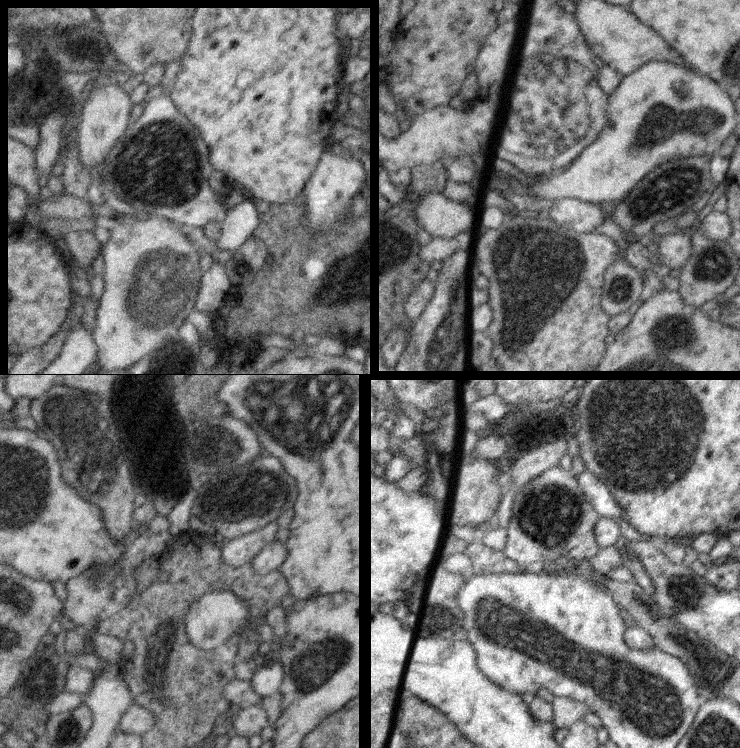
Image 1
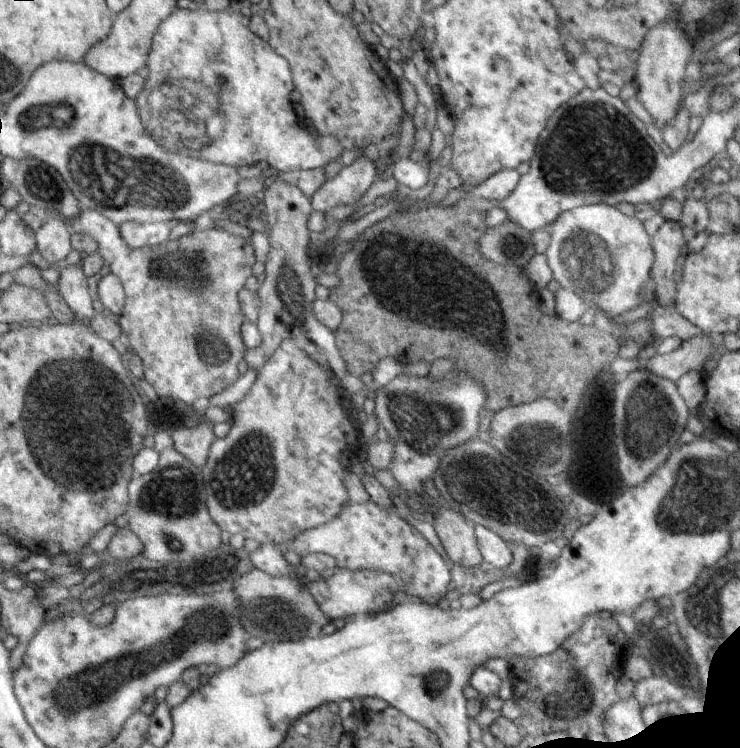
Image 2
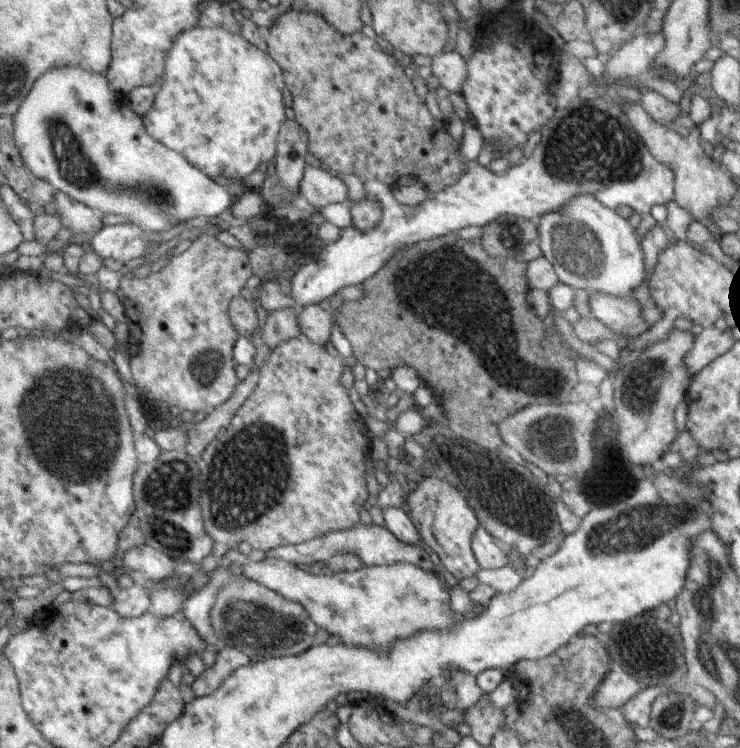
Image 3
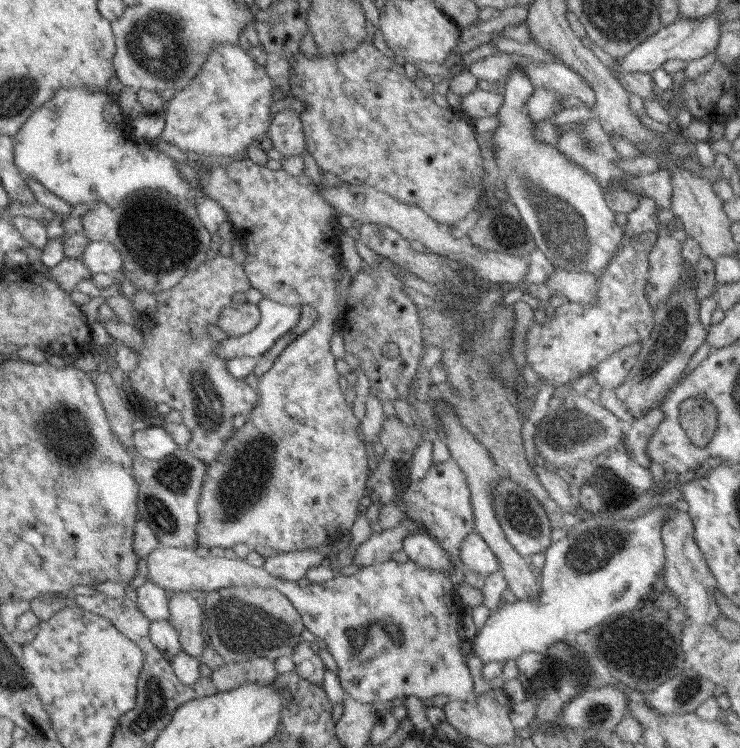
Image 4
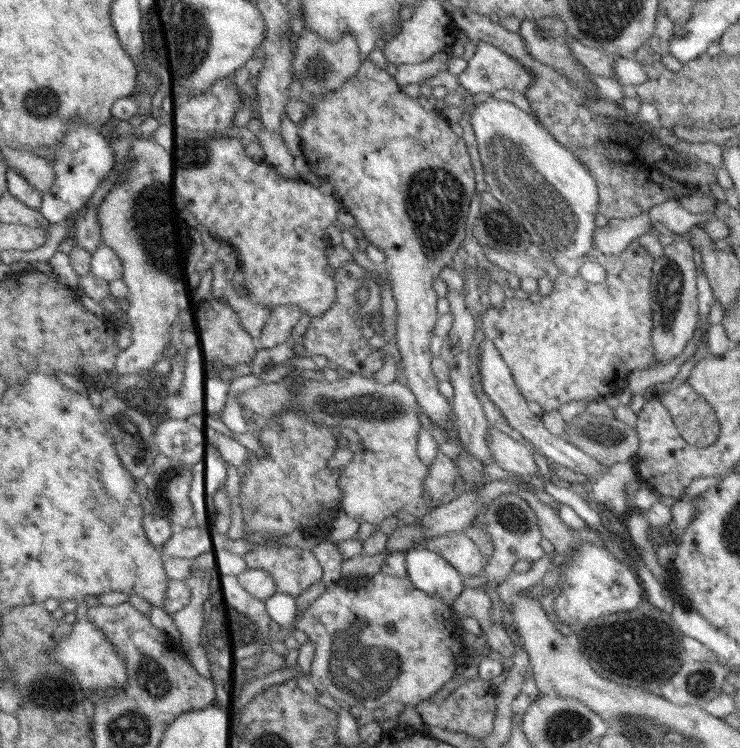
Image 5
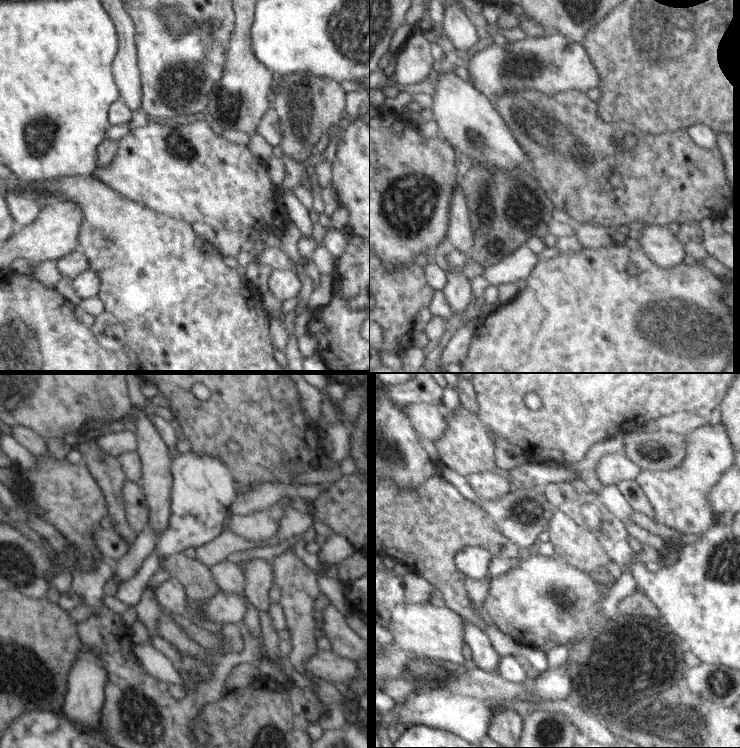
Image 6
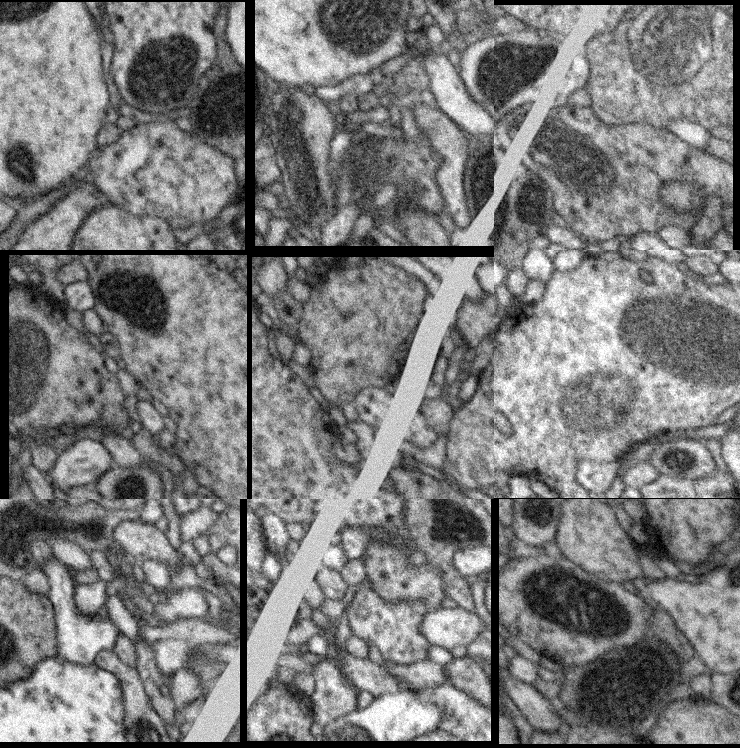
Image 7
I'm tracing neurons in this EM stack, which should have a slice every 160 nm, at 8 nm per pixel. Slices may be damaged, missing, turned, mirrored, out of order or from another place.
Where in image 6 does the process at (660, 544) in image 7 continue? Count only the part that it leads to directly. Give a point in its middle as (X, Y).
(679, 498)

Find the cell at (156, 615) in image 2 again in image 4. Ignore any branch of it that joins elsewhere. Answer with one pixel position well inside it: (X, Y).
(87, 672)

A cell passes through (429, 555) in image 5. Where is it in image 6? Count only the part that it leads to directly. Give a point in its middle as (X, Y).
(482, 653)

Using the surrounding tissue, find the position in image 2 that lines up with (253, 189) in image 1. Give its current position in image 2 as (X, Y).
(504, 179)

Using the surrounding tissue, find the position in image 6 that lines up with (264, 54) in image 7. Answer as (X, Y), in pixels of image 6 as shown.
(274, 63)

